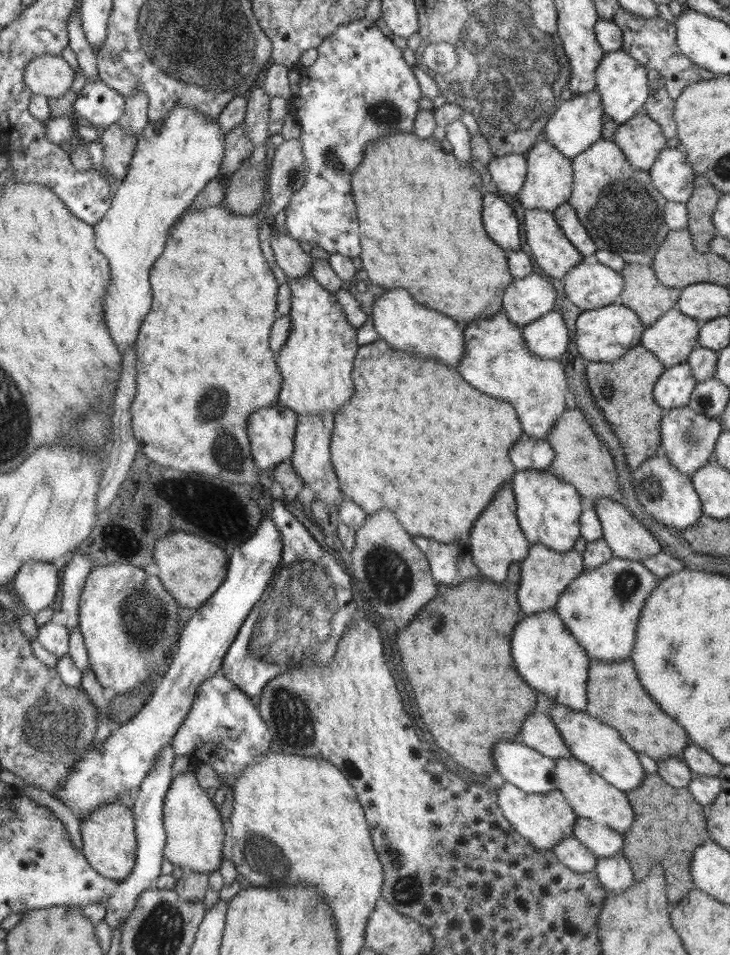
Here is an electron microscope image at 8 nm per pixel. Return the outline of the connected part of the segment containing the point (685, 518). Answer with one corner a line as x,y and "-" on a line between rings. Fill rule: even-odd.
663,453
646,458
636,470
632,471
635,482
634,492
645,511
667,527
685,529
692,526
702,515
702,505
692,479
682,474

